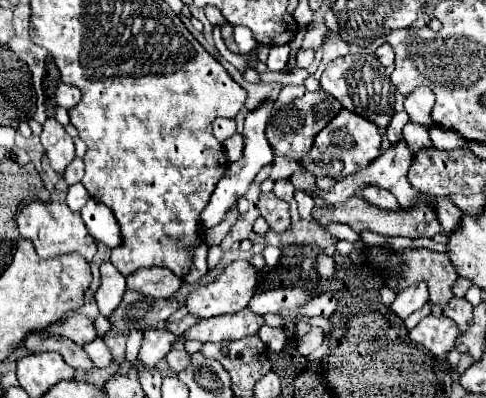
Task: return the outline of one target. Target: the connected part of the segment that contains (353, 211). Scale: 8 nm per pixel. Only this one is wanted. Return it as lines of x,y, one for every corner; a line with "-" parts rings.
351,196
349,200
337,204
337,206
329,206
325,210
313,210
315,222
317,224
327,224
327,222
343,222
347,226
351,226
355,232
363,232
363,230
371,230
383,236
407,236
407,238
433,238
435,234
441,232
441,222
437,218
437,210
435,210
435,200
431,196
419,196
415,200
413,206
409,208
397,208
395,212
387,212
385,208
379,208
359,196

